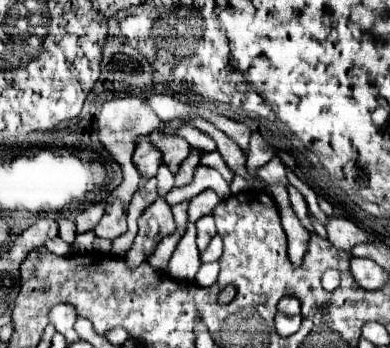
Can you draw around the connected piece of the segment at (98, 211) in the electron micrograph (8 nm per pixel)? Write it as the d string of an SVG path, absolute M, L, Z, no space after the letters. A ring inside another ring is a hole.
M104 201L88 205L84 211L80 211L80 213L74 217L74 223L76 223L76 231L78 231L78 233L86 233L86 231L92 231L92 229L98 225L98 221L100 221L102 213L104 213Z

